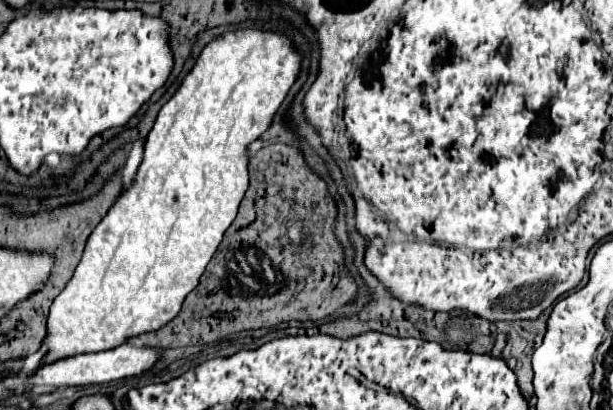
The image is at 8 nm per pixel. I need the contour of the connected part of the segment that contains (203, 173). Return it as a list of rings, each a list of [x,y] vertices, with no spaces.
[[[241,29],[241,31],[227,31],[221,37],[217,37],[215,41],[211,41],[201,55],[195,61],[195,67],[189,71],[189,75],[183,79],[181,87],[177,89],[177,93],[161,107],[157,121],[151,129],[151,133],[147,135],[145,141],[145,155],[143,155],[143,163],[137,171],[137,179],[133,183],[131,189],[127,189],[117,201],[115,205],[111,205],[109,213],[103,217],[103,221],[95,227],[95,231],[89,235],[87,245],[85,245],[85,253],[81,257],[81,263],[75,269],[73,279],[67,283],[67,287],[61,291],[61,295],[53,301],[51,305],[51,313],[49,313],[49,321],[47,321],[47,337],[43,347],[47,349],[47,357],[45,361],[57,361],[69,355],[77,355],[77,353],[91,353],[91,351],[103,351],[103,349],[113,349],[117,345],[121,345],[127,337],[135,337],[147,331],[155,331],[159,327],[163,327],[165,323],[169,323],[181,309],[183,299],[187,297],[189,291],[193,291],[199,283],[199,277],[205,271],[205,265],[211,261],[213,253],[217,251],[223,233],[227,231],[227,227],[233,223],[235,215],[237,215],[237,207],[243,199],[243,193],[249,185],[249,175],[247,175],[247,147],[263,133],[267,131],[267,127],[271,125],[271,119],[277,111],[277,107],[281,105],[281,101],[285,99],[287,91],[291,89],[295,77],[299,73],[299,55],[297,51],[291,47],[291,43],[279,35],[279,33],[267,33],[261,29]]]

